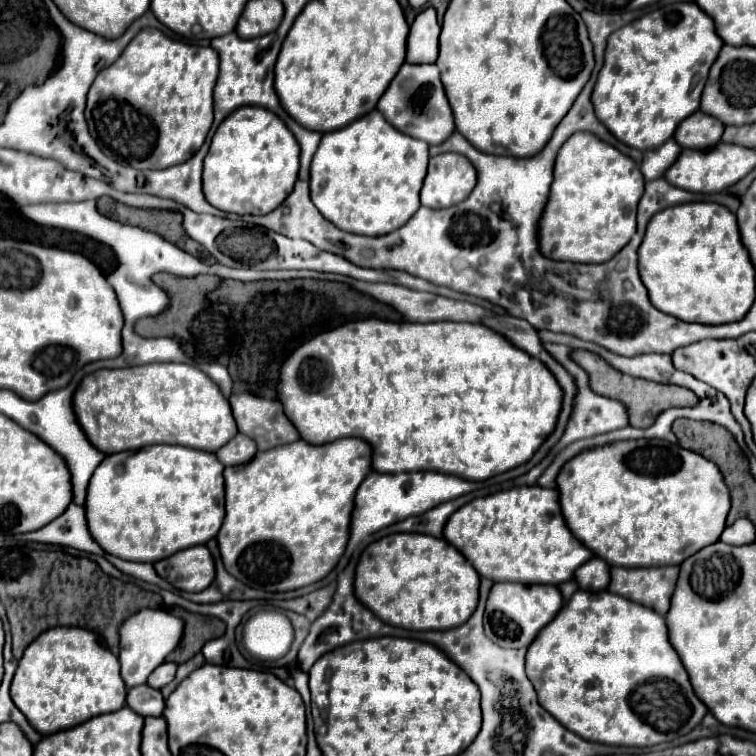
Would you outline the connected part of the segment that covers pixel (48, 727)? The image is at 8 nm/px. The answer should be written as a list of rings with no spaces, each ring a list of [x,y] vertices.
[[[80,627],[48,629],[36,641],[32,641],[32,645],[28,645],[24,657],[18,663],[10,693],[12,699],[16,701],[16,707],[20,707],[20,711],[28,717],[30,725],[42,735],[52,735],[64,729],[72,729],[96,715],[112,713],[126,705],[126,683],[120,677],[118,657],[110,653],[110,649],[104,645],[104,639],[100,635]]]

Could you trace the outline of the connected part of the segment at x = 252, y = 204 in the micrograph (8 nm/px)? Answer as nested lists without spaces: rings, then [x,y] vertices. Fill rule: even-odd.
[[[256,105],[238,107],[220,123],[204,157],[204,195],[226,213],[266,215],[290,195],[298,179],[298,155],[296,137],[276,113]]]

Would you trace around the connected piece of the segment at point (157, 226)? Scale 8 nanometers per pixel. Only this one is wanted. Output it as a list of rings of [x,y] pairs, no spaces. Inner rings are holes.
[[[102,197],[98,201],[98,211],[102,215],[108,215],[112,219],[118,219],[128,225],[136,225],[148,231],[154,231],[162,235],[166,241],[172,241],[176,247],[190,251],[194,257],[200,257],[204,263],[216,263],[216,259],[196,241],[192,241],[184,227],[182,227],[182,215],[176,211],[164,211],[164,209],[136,209],[128,207],[124,203],[114,201],[112,197]]]

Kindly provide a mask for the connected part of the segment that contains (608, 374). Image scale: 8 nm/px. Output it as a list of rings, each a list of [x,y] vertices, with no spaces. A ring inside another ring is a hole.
[[[576,349],[572,351],[572,359],[584,367],[590,375],[590,385],[596,393],[610,397],[610,399],[618,399],[628,407],[628,415],[630,415],[630,425],[638,427],[638,429],[646,429],[650,427],[656,417],[672,407],[696,407],[700,403],[700,399],[696,397],[696,393],[692,393],[686,387],[678,387],[678,385],[662,385],[662,383],[654,383],[654,381],[646,381],[646,379],[636,379],[636,377],[628,377],[626,373],[620,373],[616,369],[612,369],[600,355],[592,353],[592,351],[584,351],[584,349]]]

